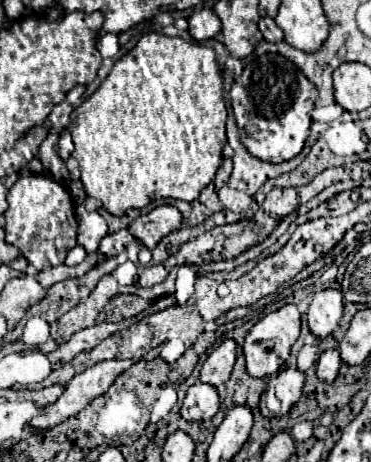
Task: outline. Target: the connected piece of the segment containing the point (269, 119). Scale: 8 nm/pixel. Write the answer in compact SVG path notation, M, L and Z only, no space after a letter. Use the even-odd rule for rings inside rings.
M263 54L251 60L231 88L231 108L245 148L271 164L295 158L309 136L311 110L315 108L317 88L279 54Z

